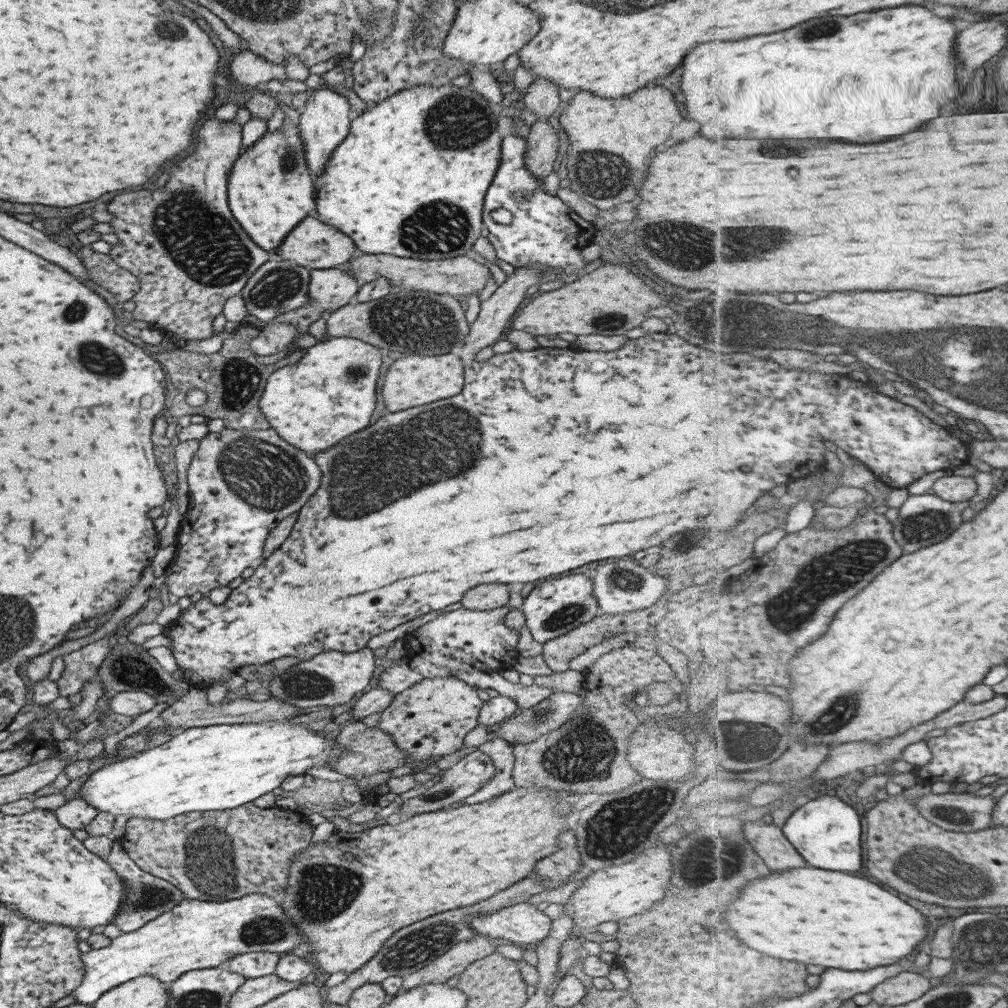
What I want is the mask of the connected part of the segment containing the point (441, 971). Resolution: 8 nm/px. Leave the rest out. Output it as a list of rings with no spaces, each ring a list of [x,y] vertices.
[[[473,933],[469,941],[453,945],[444,955],[437,956],[427,966],[402,977],[398,992],[411,990],[429,982],[444,982],[459,974],[471,961],[489,954],[489,937]]]

